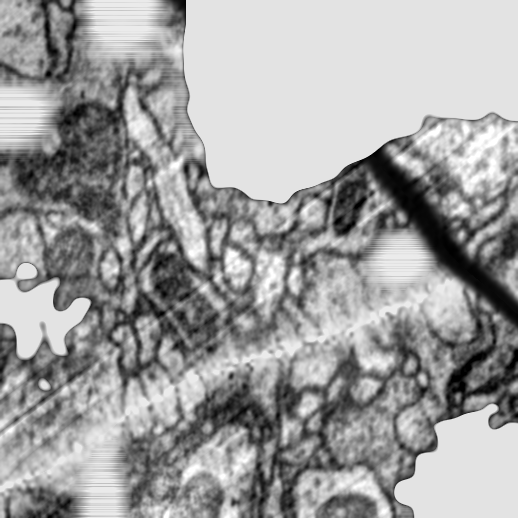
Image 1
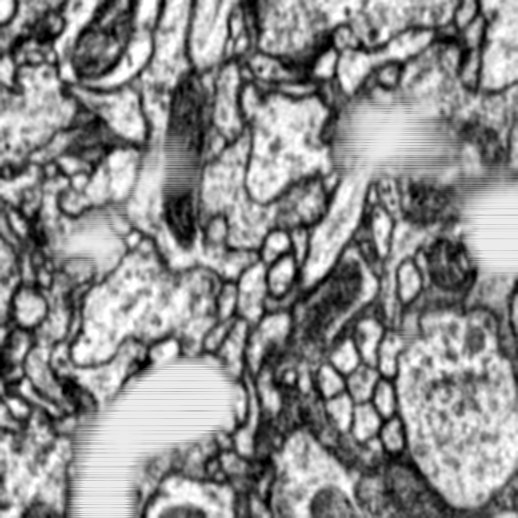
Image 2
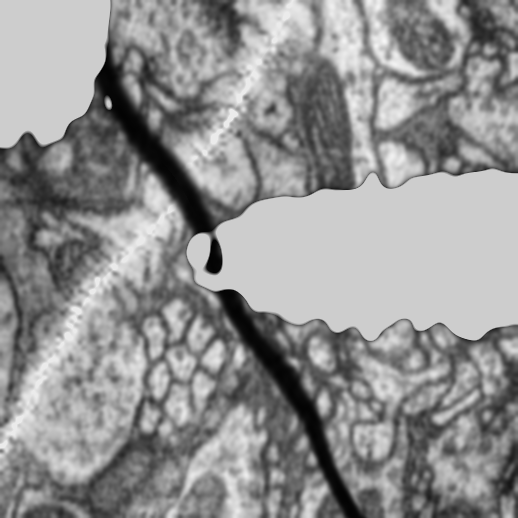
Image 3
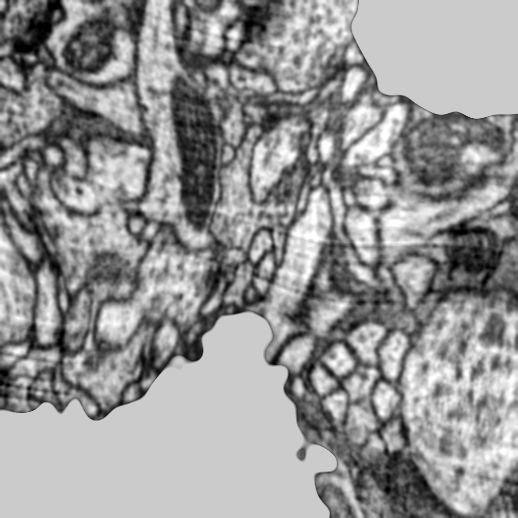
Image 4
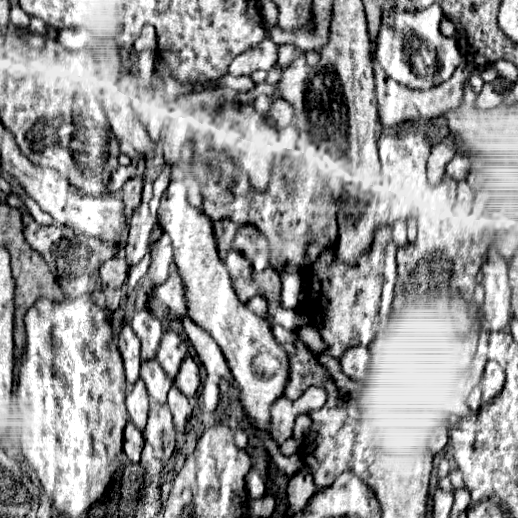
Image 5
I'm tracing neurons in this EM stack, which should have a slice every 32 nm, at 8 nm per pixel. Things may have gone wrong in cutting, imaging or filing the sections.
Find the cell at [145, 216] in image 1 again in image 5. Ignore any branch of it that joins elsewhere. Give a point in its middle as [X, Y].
[141, 224]

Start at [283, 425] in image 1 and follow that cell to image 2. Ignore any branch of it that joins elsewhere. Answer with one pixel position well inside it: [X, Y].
[243, 441]

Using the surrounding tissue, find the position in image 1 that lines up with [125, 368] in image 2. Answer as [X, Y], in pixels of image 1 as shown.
[417, 345]

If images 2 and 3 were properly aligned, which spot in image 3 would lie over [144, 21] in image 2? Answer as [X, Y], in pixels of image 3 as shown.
[373, 10]

